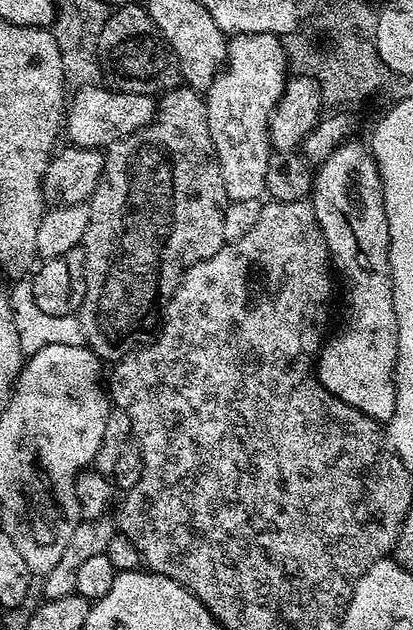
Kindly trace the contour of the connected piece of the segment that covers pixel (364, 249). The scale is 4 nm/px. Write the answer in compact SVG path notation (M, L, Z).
M354 140L338 146L329 160L318 163L309 201L331 253L332 267L347 281L347 310L351 313L351 319L335 338L324 341L317 355L319 383L345 404L385 424L395 407L397 312L393 308L389 220L374 154Z

